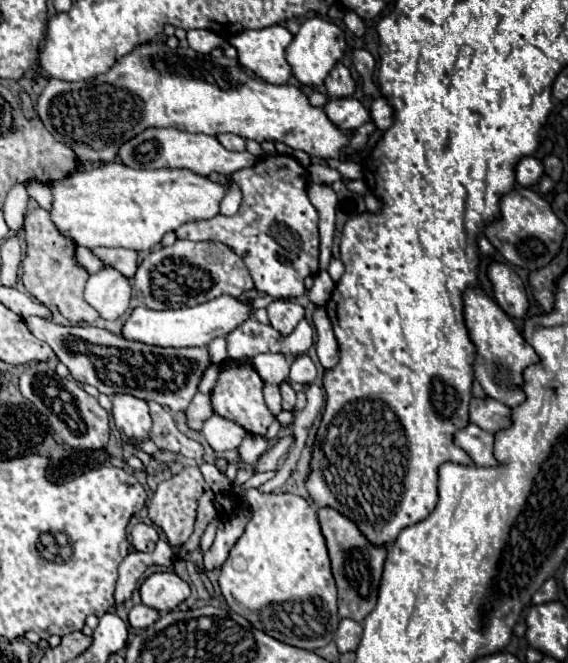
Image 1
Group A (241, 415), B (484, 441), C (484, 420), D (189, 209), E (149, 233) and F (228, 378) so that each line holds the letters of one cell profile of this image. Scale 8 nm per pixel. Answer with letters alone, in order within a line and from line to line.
A F
B
C
D E

